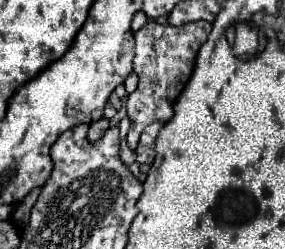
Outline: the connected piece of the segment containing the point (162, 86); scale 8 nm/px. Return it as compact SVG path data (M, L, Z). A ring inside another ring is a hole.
M148 21L134 37L136 37L136 57L134 57L134 71L140 77L138 89L128 95L128 117L130 117L130 131L128 131L128 147L136 151L140 143L140 135L146 125L154 121L170 121L172 119L172 105L176 97L182 93L198 55L198 49L208 39L212 31L210 21L196 21L186 23L180 27L160 25L156 21Z

